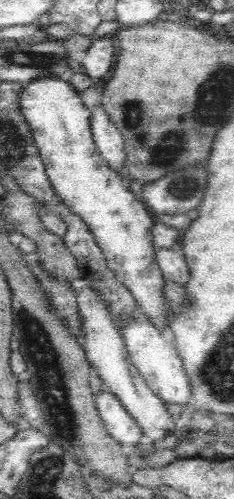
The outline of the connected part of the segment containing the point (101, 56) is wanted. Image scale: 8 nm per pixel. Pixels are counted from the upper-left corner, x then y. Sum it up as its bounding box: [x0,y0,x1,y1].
[81,35,114,84]

